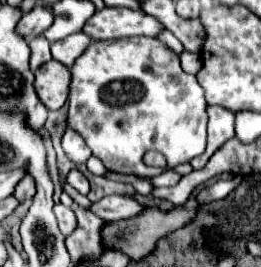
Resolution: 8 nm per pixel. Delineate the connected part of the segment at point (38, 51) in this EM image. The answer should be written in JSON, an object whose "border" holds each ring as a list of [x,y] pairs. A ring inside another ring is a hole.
{"border":[[[38,35],[30,41],[30,49],[32,49],[32,57],[30,57],[30,69],[36,71],[42,63],[50,61],[52,55],[50,55],[50,43],[46,41],[44,35]]]}

